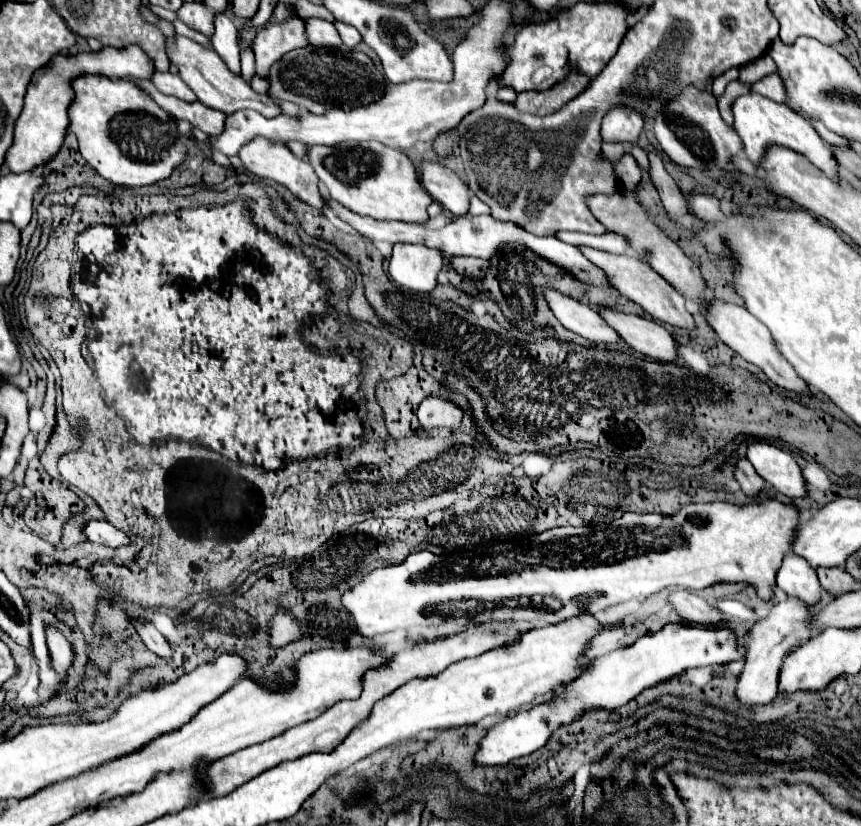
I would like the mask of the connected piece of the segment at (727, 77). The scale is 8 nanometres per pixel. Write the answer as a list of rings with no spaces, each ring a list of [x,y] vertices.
[[[736,67],[730,69],[730,71],[726,71],[726,73],[722,73],[720,77],[714,79],[712,84],[712,94],[716,99],[722,96],[726,89],[726,85],[728,85],[732,79],[738,79],[738,69],[736,69]]]

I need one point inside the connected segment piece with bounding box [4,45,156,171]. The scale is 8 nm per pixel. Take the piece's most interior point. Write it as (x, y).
(40, 130)

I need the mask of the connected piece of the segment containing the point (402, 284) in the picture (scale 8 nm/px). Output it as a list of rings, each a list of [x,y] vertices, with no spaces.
[[[396,243],[390,259],[390,275],[403,292],[429,293],[436,287],[436,275],[444,267],[442,253],[426,245]]]

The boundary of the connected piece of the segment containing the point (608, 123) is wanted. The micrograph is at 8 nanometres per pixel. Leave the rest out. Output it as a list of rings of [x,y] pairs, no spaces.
[[[616,105],[606,113],[602,121],[602,139],[636,143],[642,129],[644,129],[644,115],[640,111],[636,111],[634,107]]]

